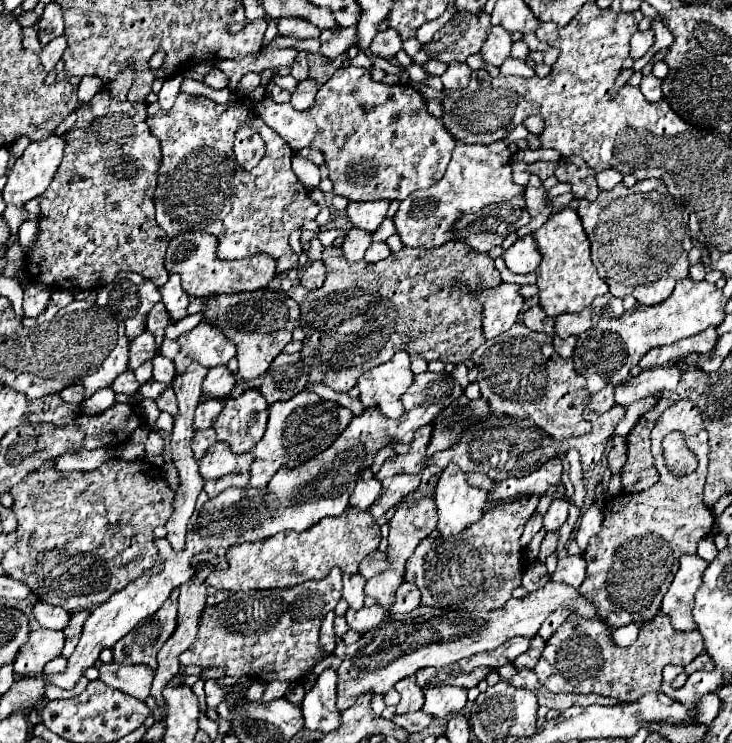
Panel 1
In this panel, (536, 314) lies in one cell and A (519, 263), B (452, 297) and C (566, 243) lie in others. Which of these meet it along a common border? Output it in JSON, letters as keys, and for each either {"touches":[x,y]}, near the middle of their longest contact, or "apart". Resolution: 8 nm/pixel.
{"A":"apart","B":"apart","C":{"touches":[545,312]}}

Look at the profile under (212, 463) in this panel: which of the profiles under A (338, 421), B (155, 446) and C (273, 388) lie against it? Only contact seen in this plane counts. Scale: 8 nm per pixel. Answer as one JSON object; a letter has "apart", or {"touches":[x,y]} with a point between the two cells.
{"A":{"touches":[253,459]},"B":"apart","C":"apart"}

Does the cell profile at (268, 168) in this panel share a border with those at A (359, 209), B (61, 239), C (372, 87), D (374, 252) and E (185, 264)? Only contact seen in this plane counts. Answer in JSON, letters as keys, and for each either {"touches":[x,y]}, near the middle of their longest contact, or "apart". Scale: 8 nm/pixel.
{"A":"apart","B":{"touches":[157,178]},"C":{"touches":[272,130]},"D":"apart","E":{"touches":[228,259]}}

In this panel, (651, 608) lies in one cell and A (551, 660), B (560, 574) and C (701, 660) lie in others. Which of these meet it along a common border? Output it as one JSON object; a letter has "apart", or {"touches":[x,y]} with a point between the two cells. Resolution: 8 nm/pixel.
{"A":{"touches":[605,623]},"B":{"touches":[585,570]},"C":"apart"}

